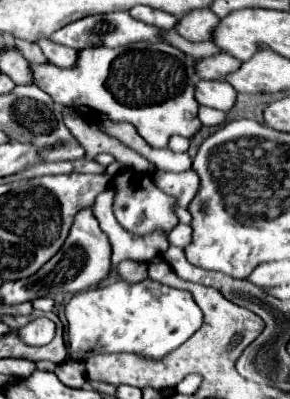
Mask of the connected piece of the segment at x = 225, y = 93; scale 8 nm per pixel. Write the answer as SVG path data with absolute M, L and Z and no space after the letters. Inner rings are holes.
M200 81L196 85L196 99L204 107L220 109L220 111L230 111L236 103L238 91L232 89L228 81Z

